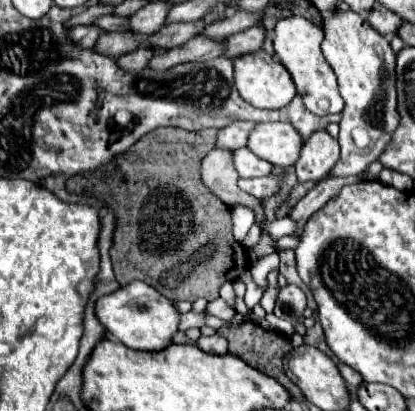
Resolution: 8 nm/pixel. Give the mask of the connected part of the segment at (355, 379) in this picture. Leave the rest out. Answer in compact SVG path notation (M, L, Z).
M338 364L338 368L340 368L340 374L342 374L342 378L348 382L348 386L350 388L358 388L360 384L362 384L362 376L356 372L356 370L352 370L350 366L346 366L346 364Z

